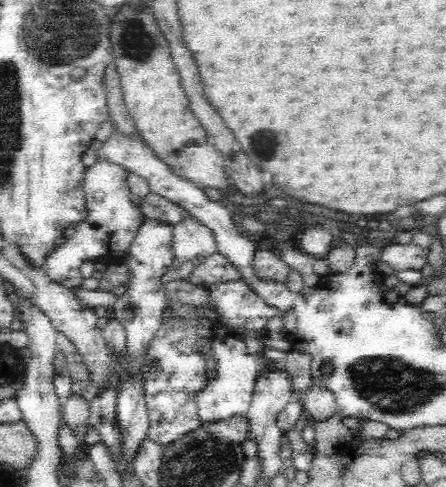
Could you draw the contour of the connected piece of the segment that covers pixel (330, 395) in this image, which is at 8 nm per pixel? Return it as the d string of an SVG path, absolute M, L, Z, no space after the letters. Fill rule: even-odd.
M313 380L300 401L313 421L327 420L336 412L334 393L319 380Z

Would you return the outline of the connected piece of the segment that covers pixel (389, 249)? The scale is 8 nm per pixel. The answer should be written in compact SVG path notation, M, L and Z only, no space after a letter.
M410 242L408 244L392 243L383 250L381 260L396 270L421 270L427 264L428 249Z

